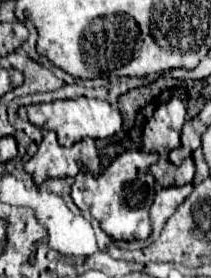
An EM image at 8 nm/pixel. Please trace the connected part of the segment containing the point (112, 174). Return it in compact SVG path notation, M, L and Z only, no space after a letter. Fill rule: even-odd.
M126 151L118 155L98 177L94 177L88 171L80 171L74 177L72 185L72 199L74 203L84 211L90 211L90 215L100 223L104 233L108 233L116 241L134 241L134 239L146 239L152 231L150 227L150 203L154 199L154 177L150 175L148 167L158 159L154 153L146 151Z

